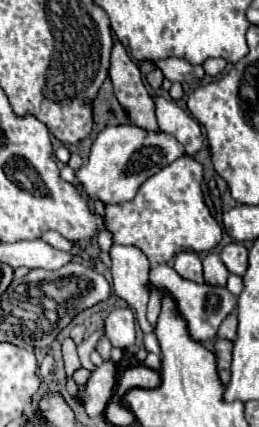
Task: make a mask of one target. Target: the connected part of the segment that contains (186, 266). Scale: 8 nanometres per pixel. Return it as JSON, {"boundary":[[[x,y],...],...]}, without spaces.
{"boundary":[[[181,251],[175,255],[173,263],[175,271],[195,283],[203,283],[203,267],[201,267],[201,257],[195,251]]]}

